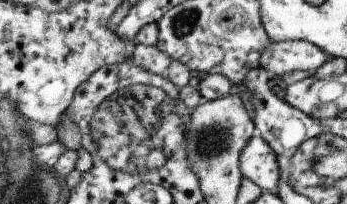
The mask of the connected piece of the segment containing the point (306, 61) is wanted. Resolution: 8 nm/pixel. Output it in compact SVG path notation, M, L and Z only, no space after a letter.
M305 41L272 42L262 55L262 68L272 75L286 75L305 70L314 73L322 68L331 56L324 49Z

